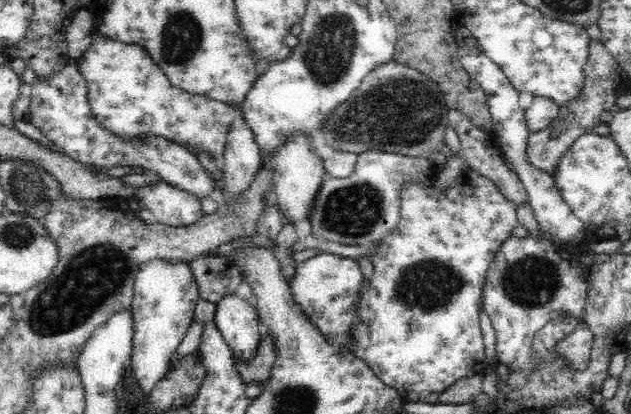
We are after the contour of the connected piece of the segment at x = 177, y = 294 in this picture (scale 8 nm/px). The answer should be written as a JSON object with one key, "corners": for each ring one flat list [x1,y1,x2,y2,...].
{"corners":[[156,258,141,265,135,277,133,302,130,304,135,326,130,365,141,393,150,392,169,370,170,358,193,323,199,299,198,284,189,261]]}

